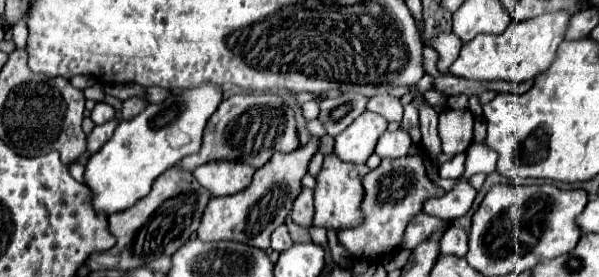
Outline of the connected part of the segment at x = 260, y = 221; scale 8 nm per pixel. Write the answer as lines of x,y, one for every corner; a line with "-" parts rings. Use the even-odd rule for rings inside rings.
310,138
306,146
296,148
290,154
276,152
262,168
256,170
252,184
232,196
222,196
222,198
212,198
208,202
208,208
202,216
200,228
198,228
198,238
200,240
232,240
232,242
242,242
260,250
270,248
270,234
282,226
292,210
294,198
298,198
302,190
302,176
308,172
308,162
312,156
318,152
320,138

